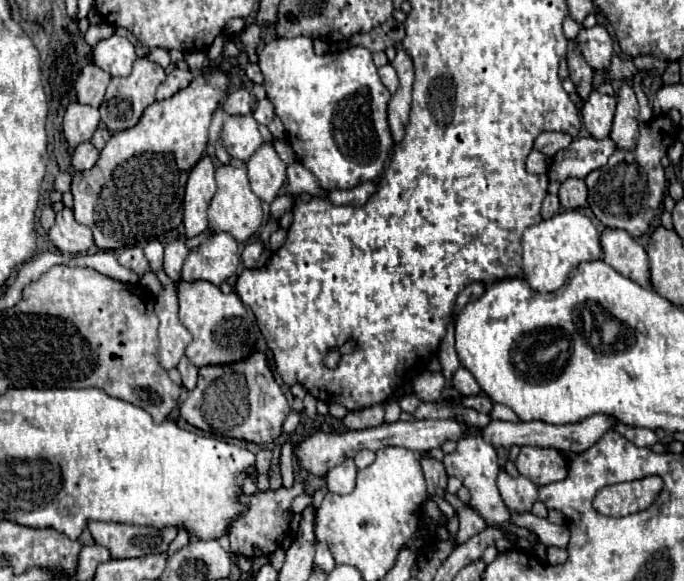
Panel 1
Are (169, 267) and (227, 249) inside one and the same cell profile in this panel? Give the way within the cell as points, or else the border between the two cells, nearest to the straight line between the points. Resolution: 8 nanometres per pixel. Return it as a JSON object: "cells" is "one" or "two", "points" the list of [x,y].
{"cells":"two","points":[[181,278],[183,264],[187,256],[192,252],[192,249],[199,247],[200,243],[211,238],[211,232]]}

